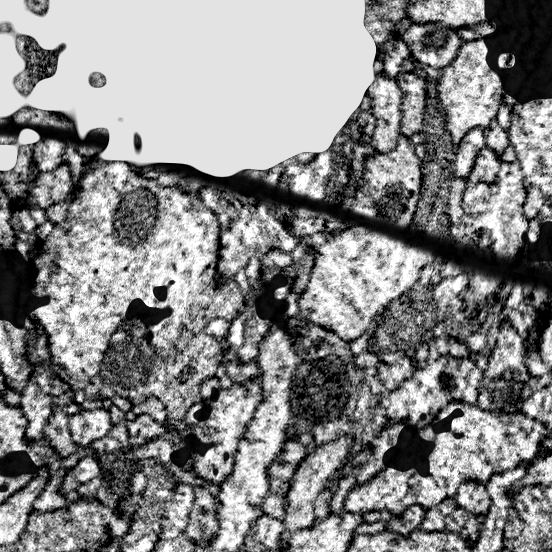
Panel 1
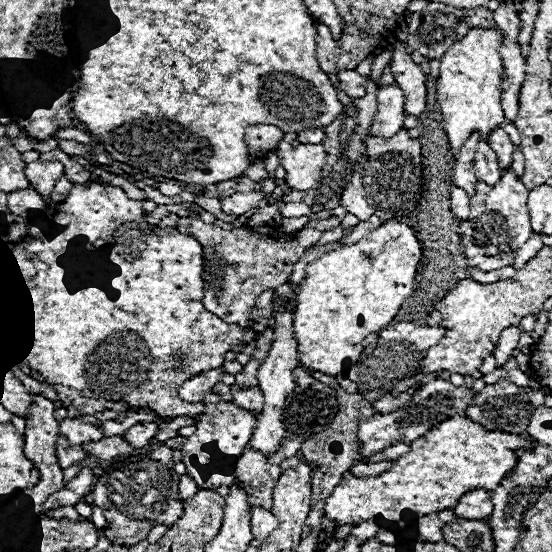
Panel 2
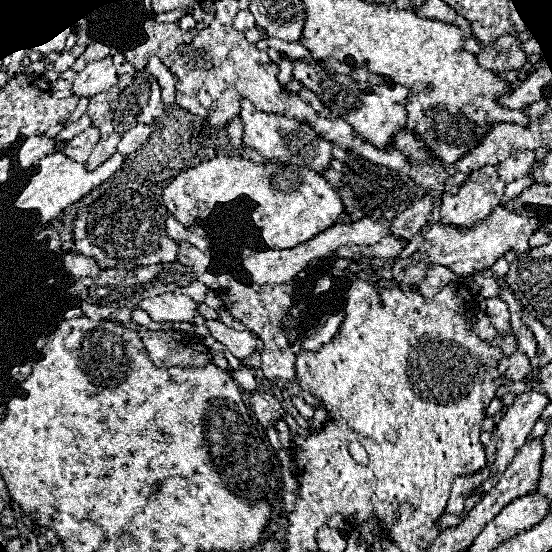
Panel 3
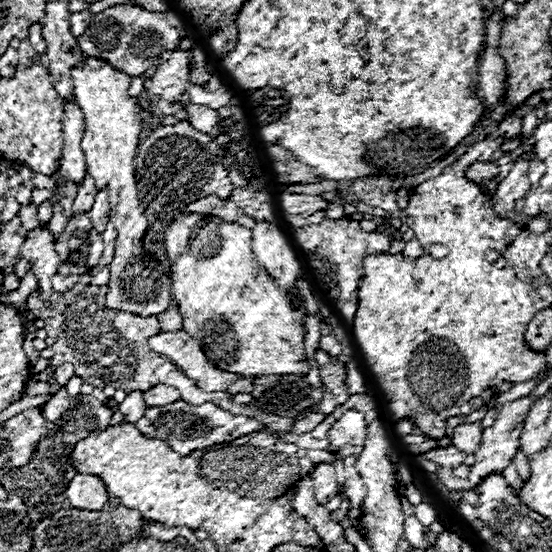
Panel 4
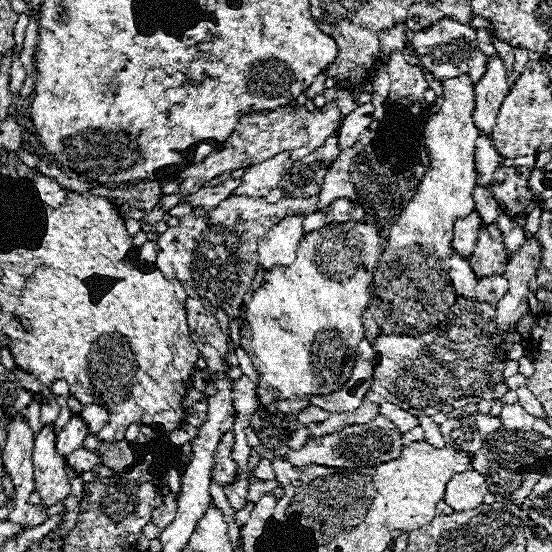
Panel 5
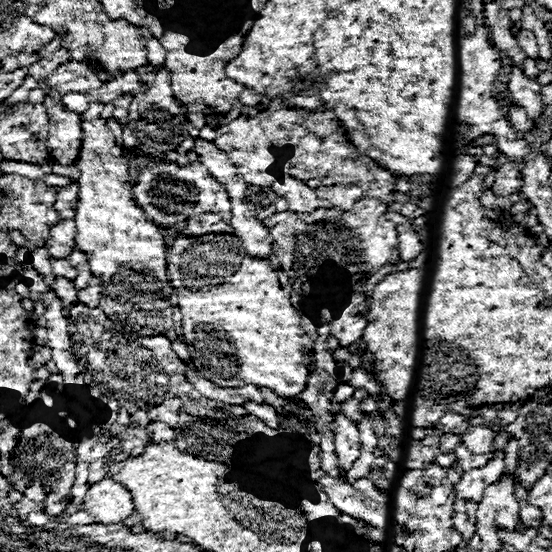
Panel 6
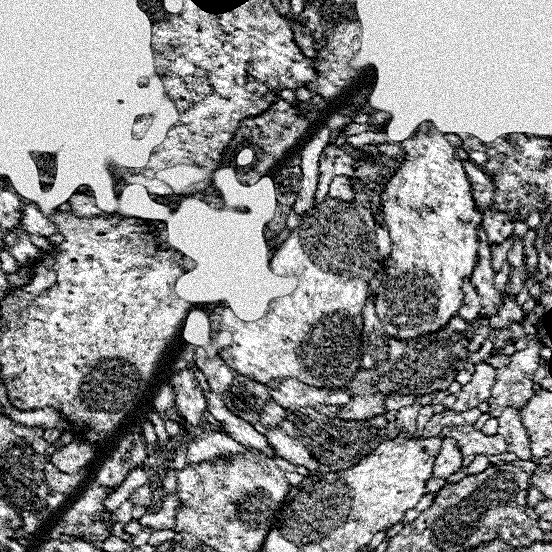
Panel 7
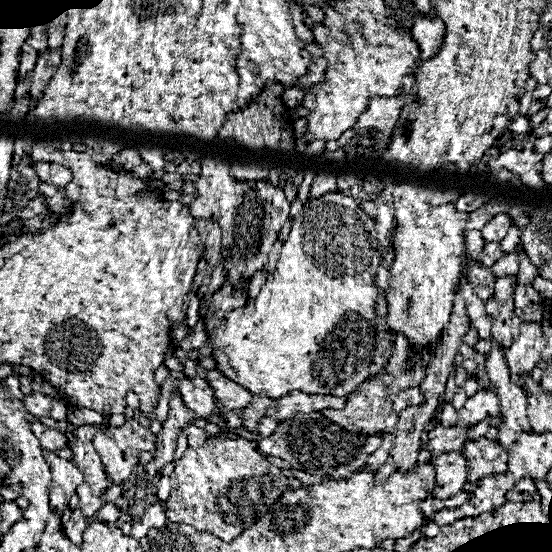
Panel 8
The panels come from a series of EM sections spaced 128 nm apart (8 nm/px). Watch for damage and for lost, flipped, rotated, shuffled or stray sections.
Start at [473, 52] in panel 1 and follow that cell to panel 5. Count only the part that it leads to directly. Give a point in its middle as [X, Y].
[413, 287]

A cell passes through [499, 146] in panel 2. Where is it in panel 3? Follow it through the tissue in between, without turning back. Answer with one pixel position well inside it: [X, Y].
[68, 132]

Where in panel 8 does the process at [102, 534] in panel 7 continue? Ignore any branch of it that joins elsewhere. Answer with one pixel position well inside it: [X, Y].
[86, 459]

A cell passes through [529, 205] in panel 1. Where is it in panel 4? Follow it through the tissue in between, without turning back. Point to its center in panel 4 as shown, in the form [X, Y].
[38, 246]

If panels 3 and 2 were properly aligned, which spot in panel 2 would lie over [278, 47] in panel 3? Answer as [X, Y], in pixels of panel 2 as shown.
[459, 395]

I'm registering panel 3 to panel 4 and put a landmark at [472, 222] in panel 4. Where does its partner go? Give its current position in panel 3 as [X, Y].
[363, 502]

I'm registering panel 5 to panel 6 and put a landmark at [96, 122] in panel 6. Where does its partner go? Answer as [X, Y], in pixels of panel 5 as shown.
[454, 111]

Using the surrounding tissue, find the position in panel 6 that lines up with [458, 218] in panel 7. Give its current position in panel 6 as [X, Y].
[97, 247]

